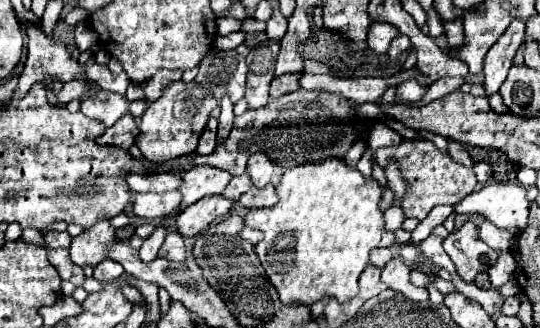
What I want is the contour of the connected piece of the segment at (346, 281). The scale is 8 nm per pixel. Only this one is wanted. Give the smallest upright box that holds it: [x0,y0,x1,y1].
[245,158,395,306]

